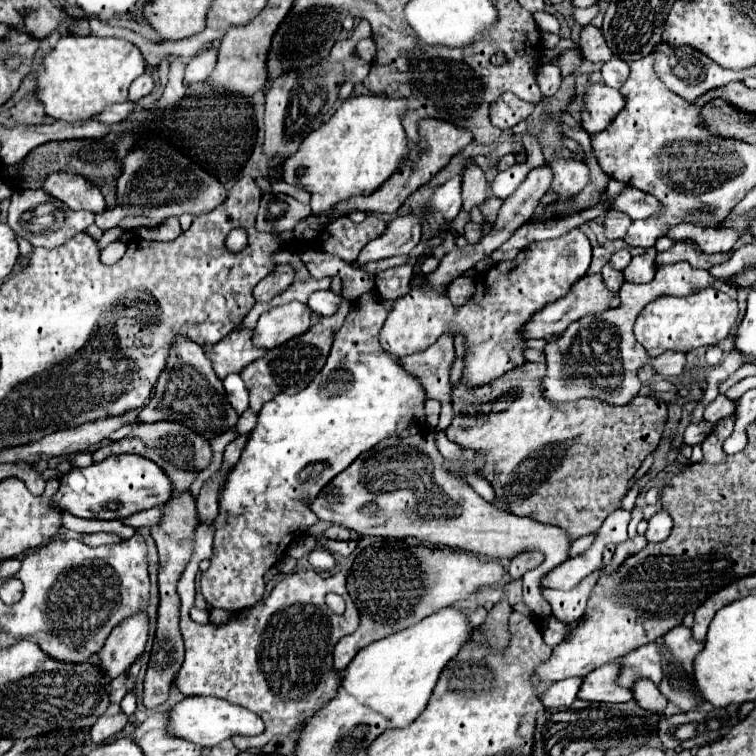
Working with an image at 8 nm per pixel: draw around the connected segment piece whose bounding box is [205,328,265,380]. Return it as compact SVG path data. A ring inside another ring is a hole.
M237 328L221 338L221 342L205 346L205 354L213 362L213 370L221 380L231 372L241 372L247 364L265 354L265 350L253 346L251 336L253 330Z

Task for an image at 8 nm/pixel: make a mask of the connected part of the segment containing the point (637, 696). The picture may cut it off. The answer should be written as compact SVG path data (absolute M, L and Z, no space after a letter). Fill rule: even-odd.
M641 678L641 682L637 682L637 686L631 688L631 692L633 692L633 700L639 706L645 706L645 710L653 710L655 714L661 714L667 706L667 698L647 678Z

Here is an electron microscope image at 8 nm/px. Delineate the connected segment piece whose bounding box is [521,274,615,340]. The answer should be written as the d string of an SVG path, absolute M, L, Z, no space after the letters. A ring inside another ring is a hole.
M585 274L583 278L579 278L573 284L573 290L569 290L569 294L565 298L559 298L557 302L551 302L549 306L543 306L537 314L533 314L533 318L529 318L529 326L525 326L525 330L521 330L521 334L527 340L531 340L531 338L549 338L551 334L561 334L571 322L579 320L581 316L609 310L613 298L615 296L603 286L601 274Z

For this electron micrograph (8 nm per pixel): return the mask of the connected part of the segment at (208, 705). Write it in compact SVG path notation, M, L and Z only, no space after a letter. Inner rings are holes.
M187 696L167 712L167 730L177 738L183 738L183 740L189 740L195 744L215 746L235 734L259 736L265 730L265 726L263 726L263 720L257 714L253 714L251 710L233 706L233 704L219 700L219 698Z

